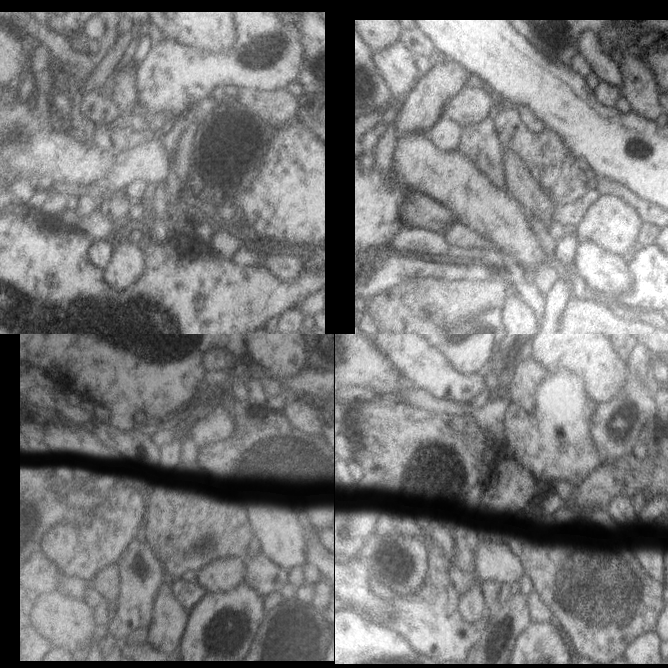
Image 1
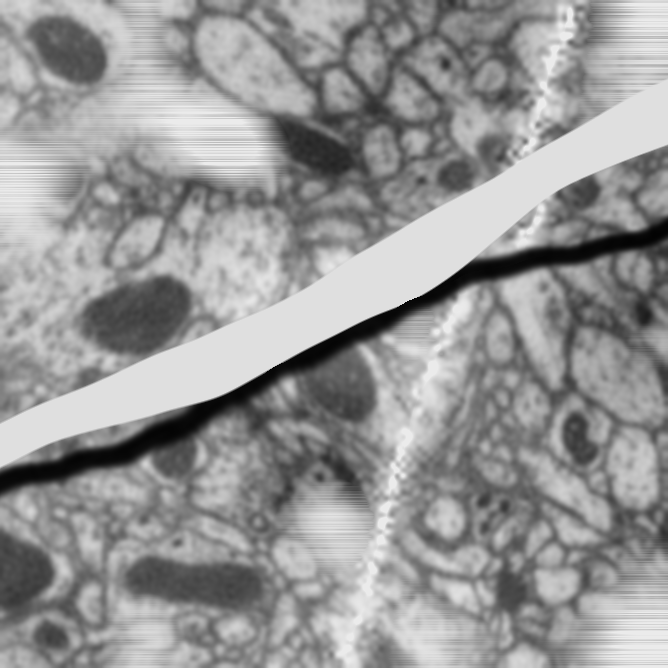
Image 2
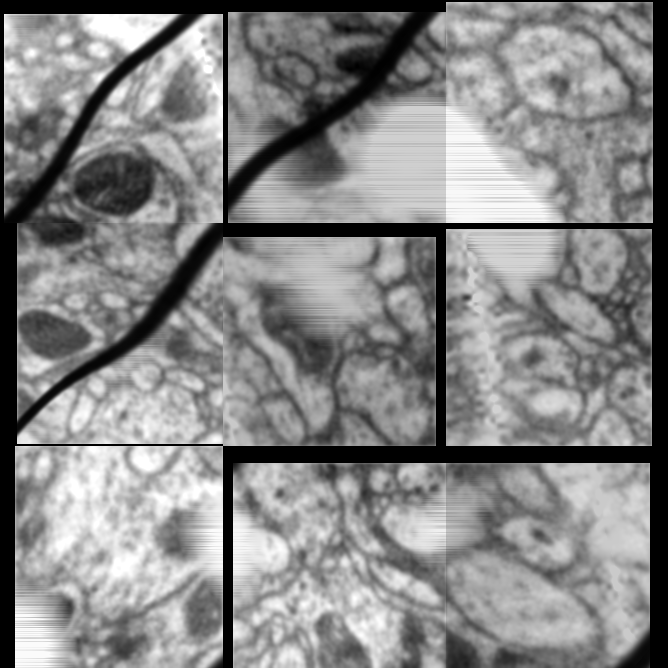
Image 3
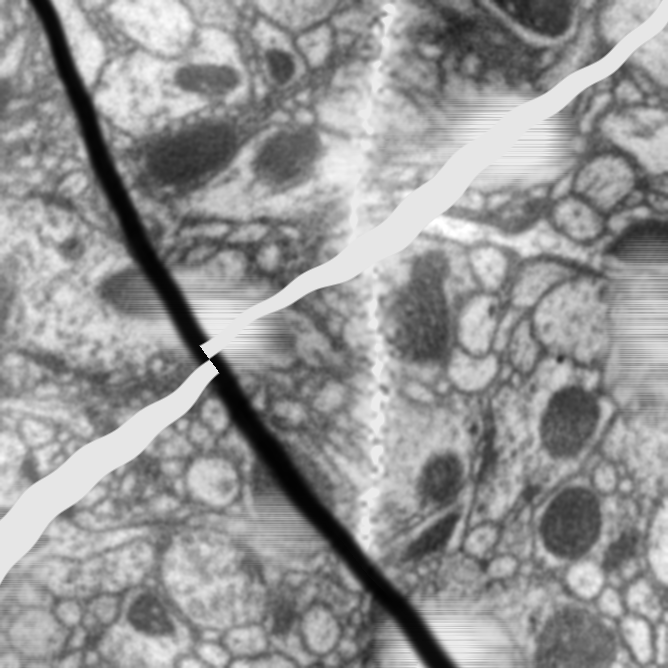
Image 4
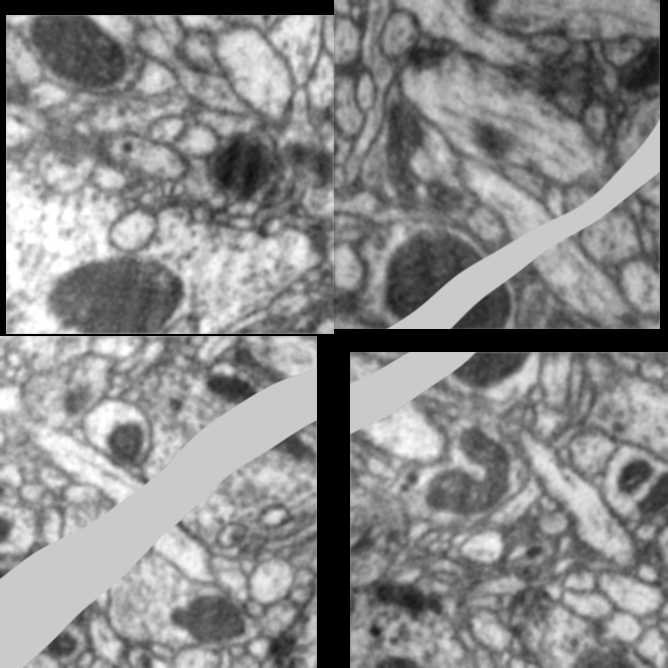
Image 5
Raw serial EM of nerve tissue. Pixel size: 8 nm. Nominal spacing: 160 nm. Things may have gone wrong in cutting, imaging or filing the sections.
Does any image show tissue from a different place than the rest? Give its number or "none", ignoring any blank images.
none

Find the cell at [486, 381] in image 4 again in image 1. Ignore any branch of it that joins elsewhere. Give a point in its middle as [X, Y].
[425, 367]

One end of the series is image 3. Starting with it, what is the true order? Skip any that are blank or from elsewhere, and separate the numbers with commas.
3, 2, 5, 1, 4

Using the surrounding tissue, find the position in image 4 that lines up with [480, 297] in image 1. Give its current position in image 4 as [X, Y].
[455, 255]

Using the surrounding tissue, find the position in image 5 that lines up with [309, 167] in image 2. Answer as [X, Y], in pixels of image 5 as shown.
[309, 184]

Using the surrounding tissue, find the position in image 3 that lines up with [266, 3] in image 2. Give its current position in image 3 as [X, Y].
[499, 508]

